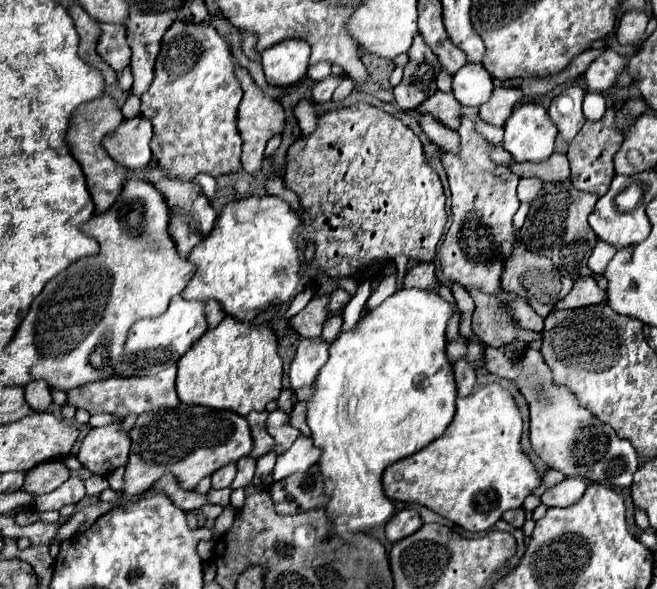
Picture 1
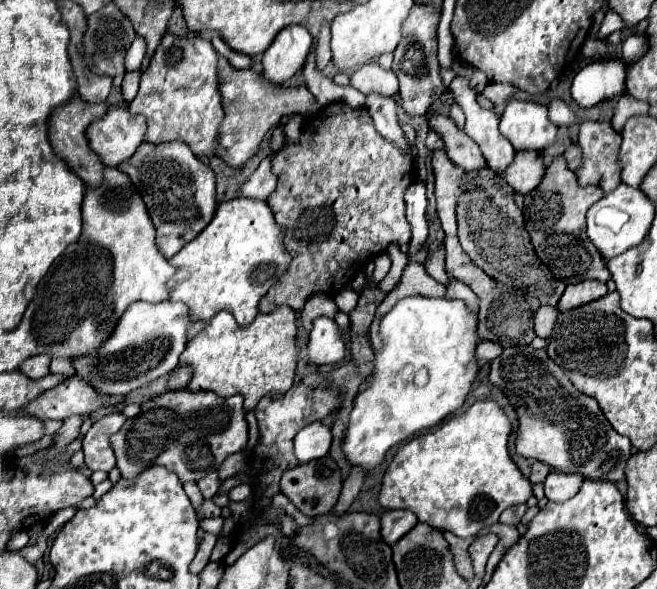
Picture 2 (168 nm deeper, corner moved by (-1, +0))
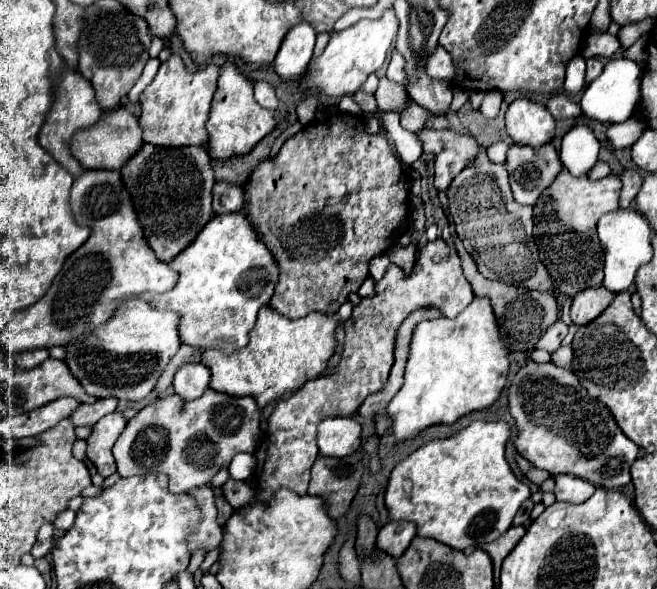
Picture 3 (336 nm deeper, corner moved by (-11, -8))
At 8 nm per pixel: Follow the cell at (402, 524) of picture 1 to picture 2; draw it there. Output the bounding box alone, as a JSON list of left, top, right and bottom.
[382,510,418,544]

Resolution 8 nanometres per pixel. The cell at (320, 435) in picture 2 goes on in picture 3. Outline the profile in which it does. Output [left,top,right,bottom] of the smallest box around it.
[316,418,360,456]

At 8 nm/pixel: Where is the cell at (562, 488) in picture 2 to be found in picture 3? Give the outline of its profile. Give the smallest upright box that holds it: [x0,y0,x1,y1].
[556,476,596,504]

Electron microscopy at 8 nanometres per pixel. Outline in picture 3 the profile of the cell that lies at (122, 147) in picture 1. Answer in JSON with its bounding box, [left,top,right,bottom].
[72,106,144,170]

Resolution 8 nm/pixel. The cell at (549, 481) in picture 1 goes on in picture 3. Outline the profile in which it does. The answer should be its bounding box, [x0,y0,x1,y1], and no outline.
[516,456,550,484]

